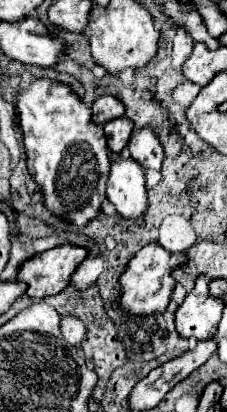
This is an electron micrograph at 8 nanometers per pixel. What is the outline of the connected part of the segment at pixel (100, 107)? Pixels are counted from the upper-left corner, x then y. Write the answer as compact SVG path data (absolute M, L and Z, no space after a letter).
M100 96L96 102L94 102L94 106L92 106L92 112L94 112L94 122L96 124L106 124L106 122L110 122L110 120L114 120L114 118L120 118L120 116L124 116L124 104L118 100L118 98L114 98L114 96Z

